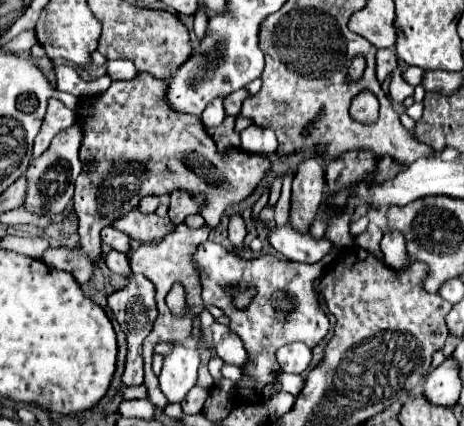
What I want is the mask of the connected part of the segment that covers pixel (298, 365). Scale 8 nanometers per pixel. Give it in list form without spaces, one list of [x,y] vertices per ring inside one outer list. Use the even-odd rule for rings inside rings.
[[[296,342],[279,349],[277,357],[279,357],[279,365],[285,373],[303,373],[309,369],[313,353],[307,345]]]

